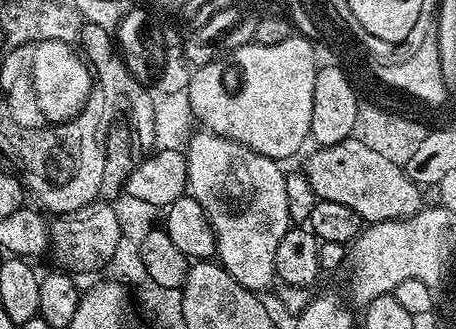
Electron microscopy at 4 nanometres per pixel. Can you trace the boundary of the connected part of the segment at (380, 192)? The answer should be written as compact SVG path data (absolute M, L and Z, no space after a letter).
M354 138L344 139L329 147L317 146L316 152L302 167L304 176L310 181L317 200L338 201L358 213L365 224L408 219L421 210L421 188L414 183L403 166L382 157L376 150L362 145Z

